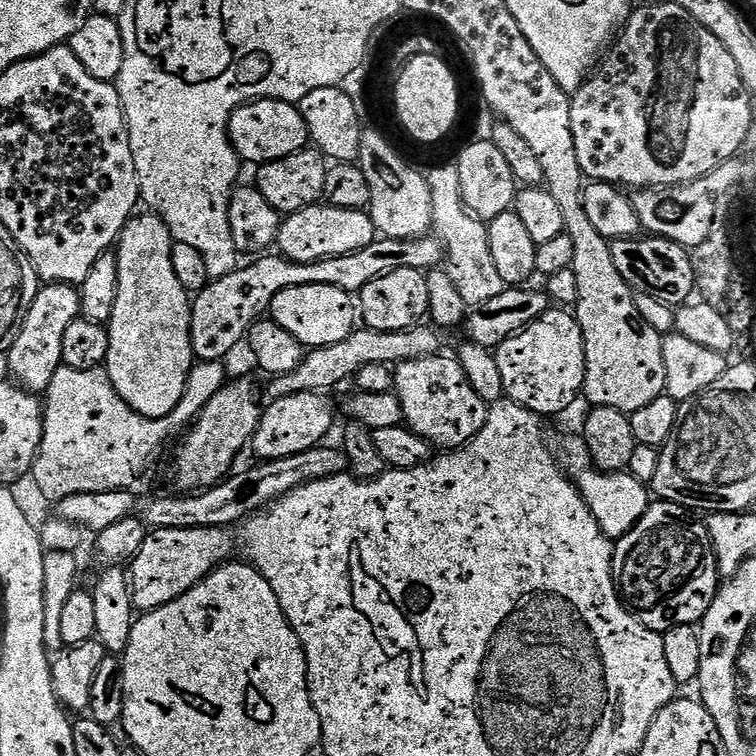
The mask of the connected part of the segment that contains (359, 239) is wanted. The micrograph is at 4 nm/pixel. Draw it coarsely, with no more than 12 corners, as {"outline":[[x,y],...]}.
{"outline":[[321,202],[285,215],[275,243],[309,264],[377,238],[367,211]]}

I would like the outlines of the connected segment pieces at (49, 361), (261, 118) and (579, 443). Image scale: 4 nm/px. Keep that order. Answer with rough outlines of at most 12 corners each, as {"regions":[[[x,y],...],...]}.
{"regions":[[[44,284],[6,353],[11,379],[47,393],[79,319],[79,291]],[[252,100],[228,137],[252,166],[309,147],[299,107]],[[583,435],[562,467],[613,542],[639,522],[649,489],[627,470],[601,472]]]}

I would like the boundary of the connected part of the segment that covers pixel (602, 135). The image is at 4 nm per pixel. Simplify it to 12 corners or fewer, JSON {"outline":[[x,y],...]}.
{"outline":[[637,7],[572,101],[578,166],[692,183],[754,122],[730,50]]}

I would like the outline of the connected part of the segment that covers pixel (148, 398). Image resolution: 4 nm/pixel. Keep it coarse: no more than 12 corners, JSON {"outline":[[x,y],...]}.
{"outline":[[163,219],[129,220],[104,369],[136,413],[175,413],[196,359]]}

